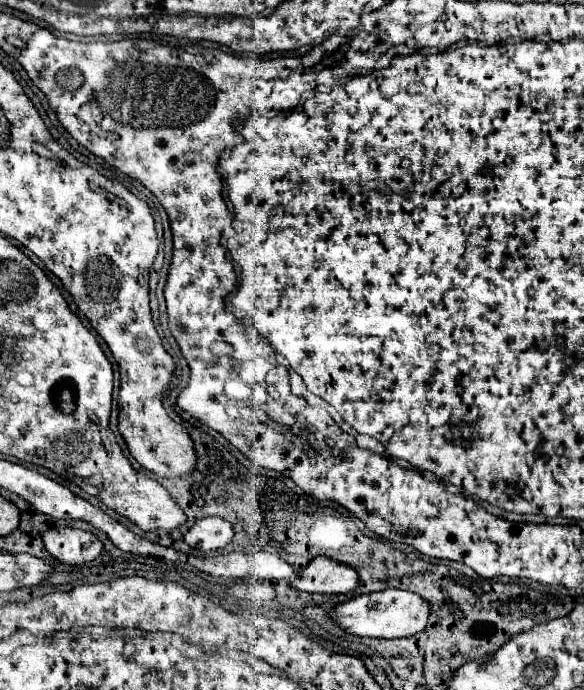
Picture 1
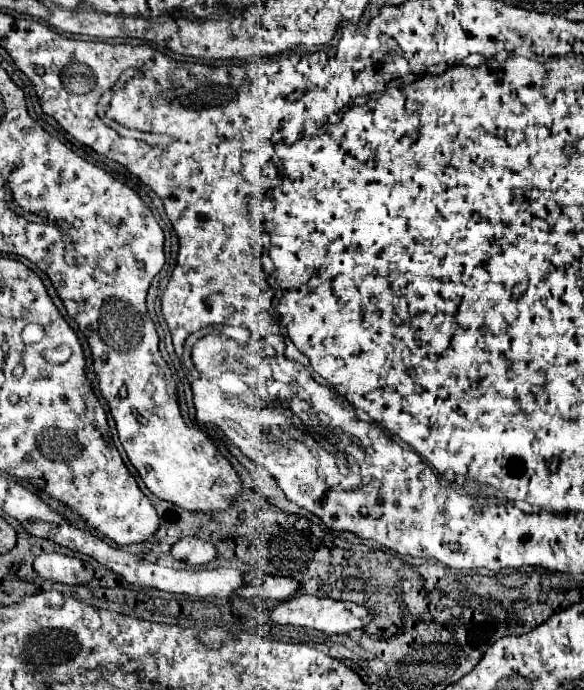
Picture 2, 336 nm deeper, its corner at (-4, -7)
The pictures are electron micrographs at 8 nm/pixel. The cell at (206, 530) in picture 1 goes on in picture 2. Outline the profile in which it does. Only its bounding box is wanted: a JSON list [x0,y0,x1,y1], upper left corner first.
[172,537,218,565]

